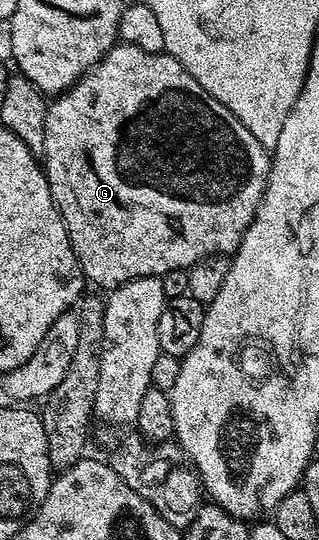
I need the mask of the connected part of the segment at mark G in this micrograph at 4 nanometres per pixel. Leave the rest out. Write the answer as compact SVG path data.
M118 42L74 87L56 96L48 104L48 109L43 137L45 180L49 182L51 197L65 223L73 251L77 254L77 265L90 284L98 283L104 289L112 289L140 275L160 277L168 271L188 269L208 255L229 257L237 250L265 192L271 155L263 144L251 137L251 129L236 119L231 109L215 101L215 97L211 97L211 93L207 93L207 89L203 89L203 85L199 85L199 81L195 81L195 77L191 77L191 73L187 73L179 61L175 61L175 57L164 53L143 53L143 49L135 49L135 45Z

